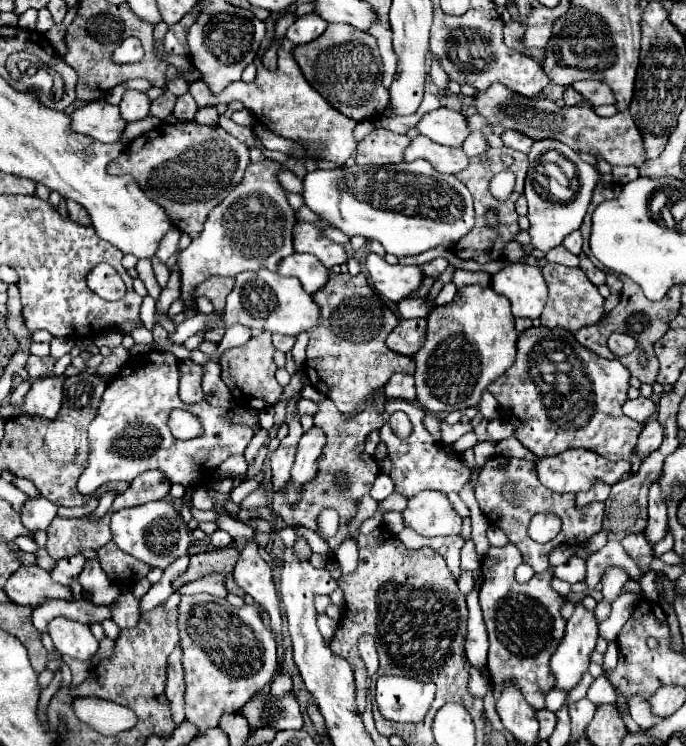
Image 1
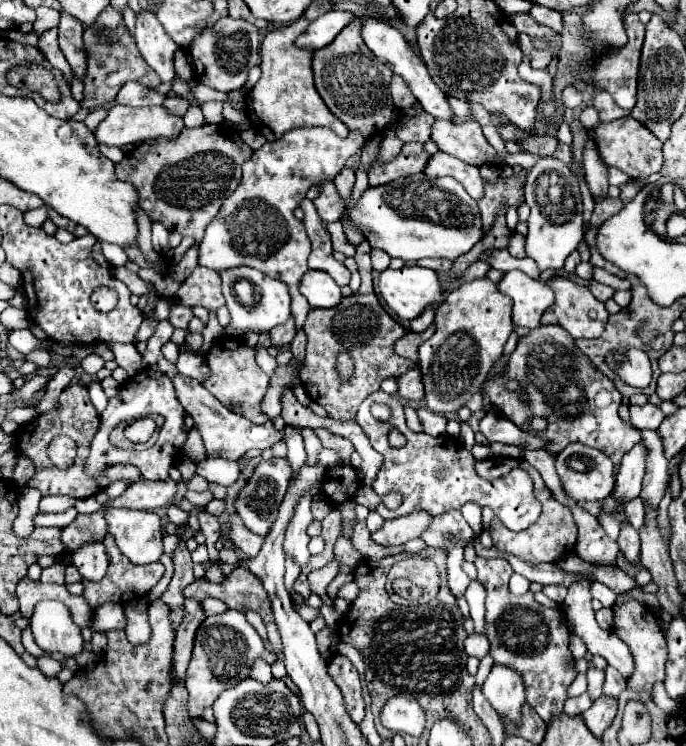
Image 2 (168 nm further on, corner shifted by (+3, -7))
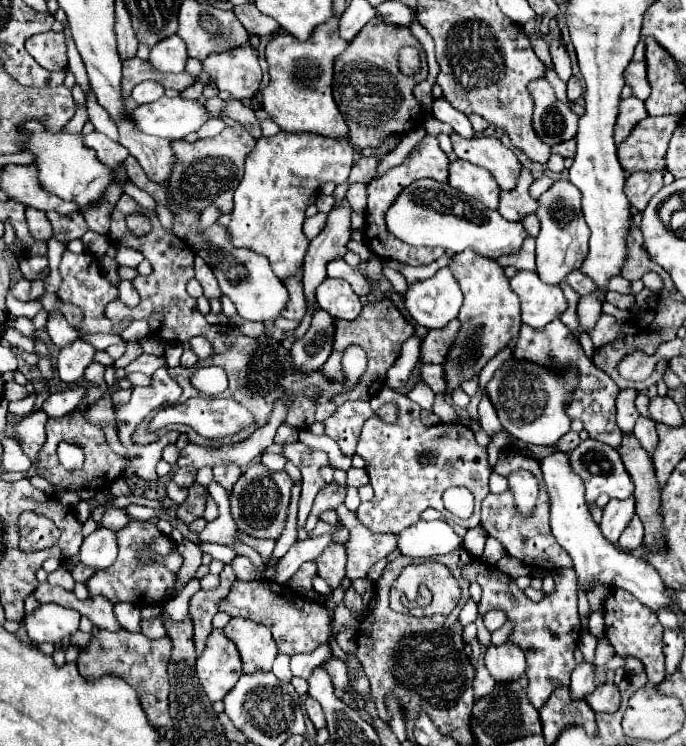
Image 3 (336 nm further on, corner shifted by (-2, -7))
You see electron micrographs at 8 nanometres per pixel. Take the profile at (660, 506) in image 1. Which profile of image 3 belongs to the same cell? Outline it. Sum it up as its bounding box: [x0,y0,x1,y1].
[634,418,658,458]

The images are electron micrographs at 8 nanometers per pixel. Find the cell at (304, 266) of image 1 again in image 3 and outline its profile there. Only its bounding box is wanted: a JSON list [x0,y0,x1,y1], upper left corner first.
[316,278,362,320]

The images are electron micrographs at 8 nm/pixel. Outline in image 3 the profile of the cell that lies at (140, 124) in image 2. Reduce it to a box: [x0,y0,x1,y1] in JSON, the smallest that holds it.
[128,96,206,140]

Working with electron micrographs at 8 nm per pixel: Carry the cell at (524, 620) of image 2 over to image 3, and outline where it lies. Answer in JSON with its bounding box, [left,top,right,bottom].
[464,562,580,710]

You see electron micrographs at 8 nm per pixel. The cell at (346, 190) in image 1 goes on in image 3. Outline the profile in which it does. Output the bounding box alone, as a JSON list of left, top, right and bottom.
[386,178,528,258]

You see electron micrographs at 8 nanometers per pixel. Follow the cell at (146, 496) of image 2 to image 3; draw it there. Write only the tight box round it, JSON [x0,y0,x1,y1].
[174,468,196,488]

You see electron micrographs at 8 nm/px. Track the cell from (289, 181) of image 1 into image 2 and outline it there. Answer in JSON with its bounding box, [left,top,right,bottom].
[301,200,351,286]

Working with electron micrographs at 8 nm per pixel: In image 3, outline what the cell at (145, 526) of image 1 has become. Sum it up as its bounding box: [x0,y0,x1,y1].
[102,506,130,532]

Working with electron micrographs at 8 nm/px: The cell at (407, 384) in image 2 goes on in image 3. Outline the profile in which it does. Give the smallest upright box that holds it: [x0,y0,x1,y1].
[420,364,446,392]

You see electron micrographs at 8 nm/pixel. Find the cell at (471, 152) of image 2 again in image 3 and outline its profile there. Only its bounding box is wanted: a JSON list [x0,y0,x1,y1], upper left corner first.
[450,132,520,188]

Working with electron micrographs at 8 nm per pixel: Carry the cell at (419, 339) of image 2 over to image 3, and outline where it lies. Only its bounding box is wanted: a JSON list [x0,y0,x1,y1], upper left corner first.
[420,320,458,364]

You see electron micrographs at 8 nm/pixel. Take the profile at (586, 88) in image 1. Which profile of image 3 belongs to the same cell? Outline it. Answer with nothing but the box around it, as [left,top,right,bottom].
[614,96,648,142]

